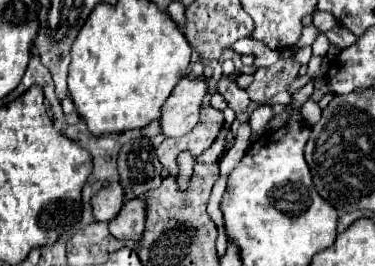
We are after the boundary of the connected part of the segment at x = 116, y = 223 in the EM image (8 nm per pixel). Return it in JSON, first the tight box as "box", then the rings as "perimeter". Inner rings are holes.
{"box":[108,198,146,242],"perimeter":[[[132,198],[124,202],[120,214],[108,222],[108,230],[118,240],[132,240],[140,242],[144,232],[144,218],[146,218],[146,202],[144,198]]]}

